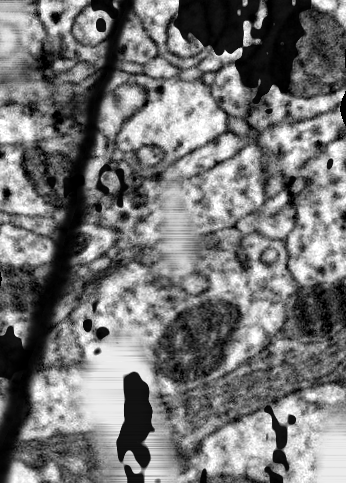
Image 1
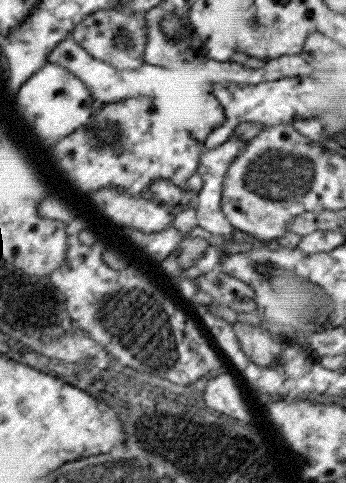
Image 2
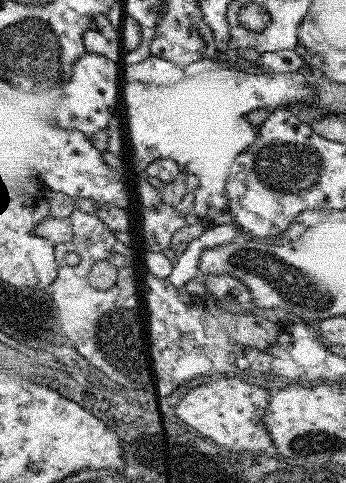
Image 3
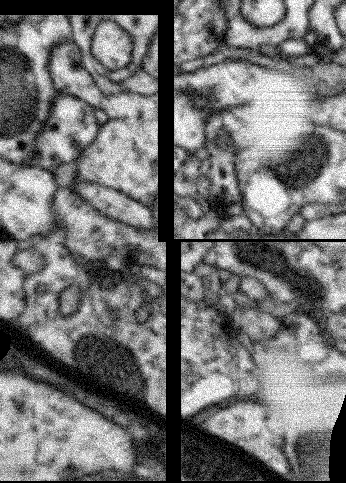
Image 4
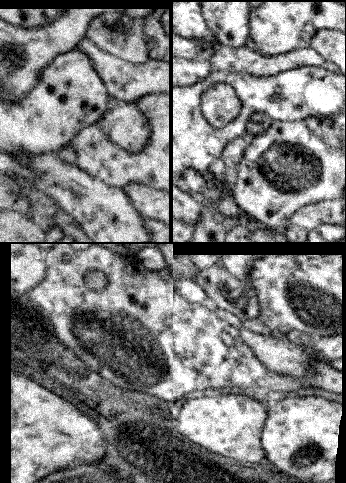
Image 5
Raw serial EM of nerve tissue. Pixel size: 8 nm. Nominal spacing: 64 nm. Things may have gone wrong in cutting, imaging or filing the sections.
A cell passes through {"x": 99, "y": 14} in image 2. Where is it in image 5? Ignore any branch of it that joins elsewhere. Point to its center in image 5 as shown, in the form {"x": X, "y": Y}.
{"x": 115, "y": 36}

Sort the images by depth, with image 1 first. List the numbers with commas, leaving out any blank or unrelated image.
1, 4, 3, 2, 5

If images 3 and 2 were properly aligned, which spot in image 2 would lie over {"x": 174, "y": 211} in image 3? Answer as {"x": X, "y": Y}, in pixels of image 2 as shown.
{"x": 175, "y": 226}

